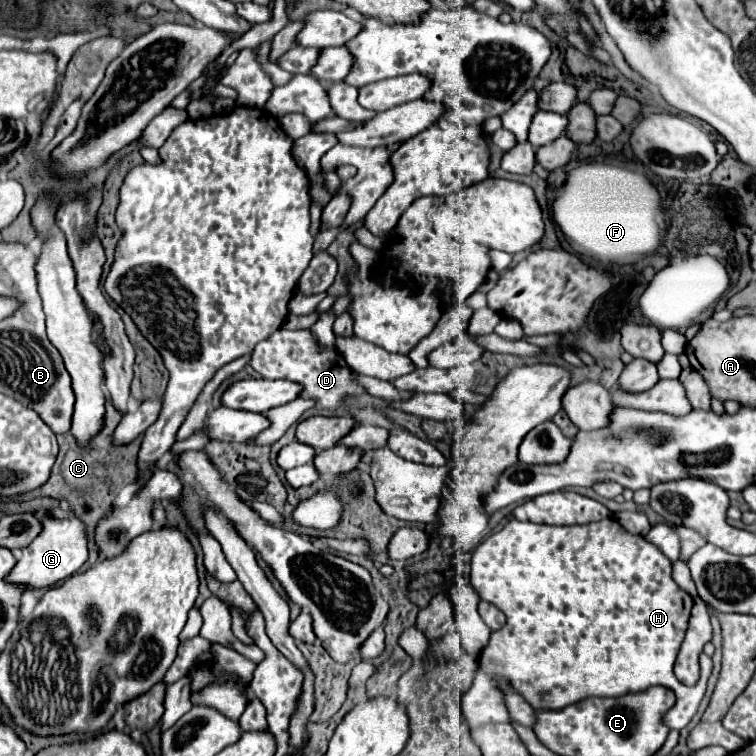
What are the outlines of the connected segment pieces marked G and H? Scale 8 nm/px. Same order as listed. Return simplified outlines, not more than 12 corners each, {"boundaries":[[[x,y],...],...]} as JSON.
{"boundaries":[[[72,508],[32,514],[42,532],[8,580],[46,588],[88,560],[86,526]],[[616,518],[510,520],[470,582],[506,614],[461,709],[675,686],[692,598]]]}

